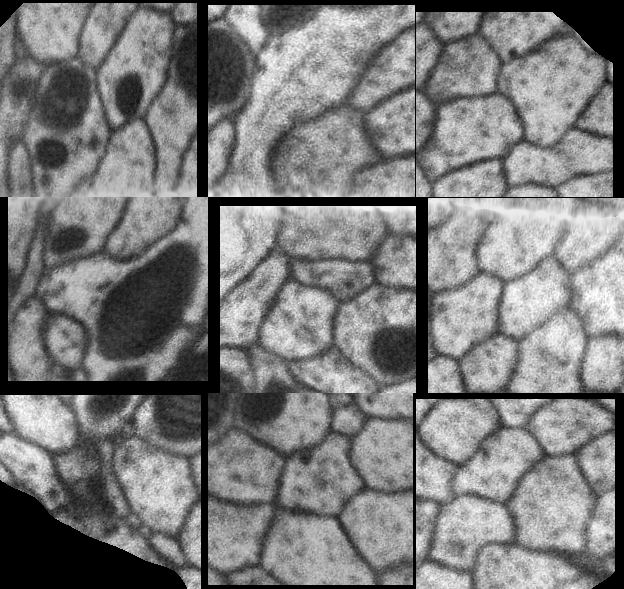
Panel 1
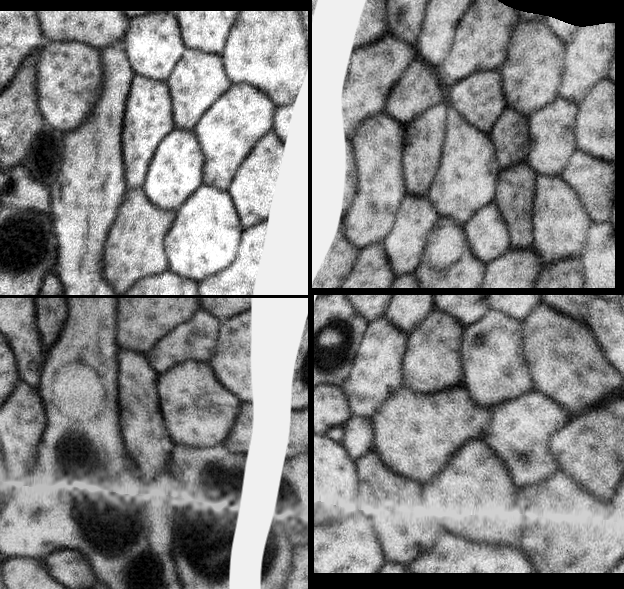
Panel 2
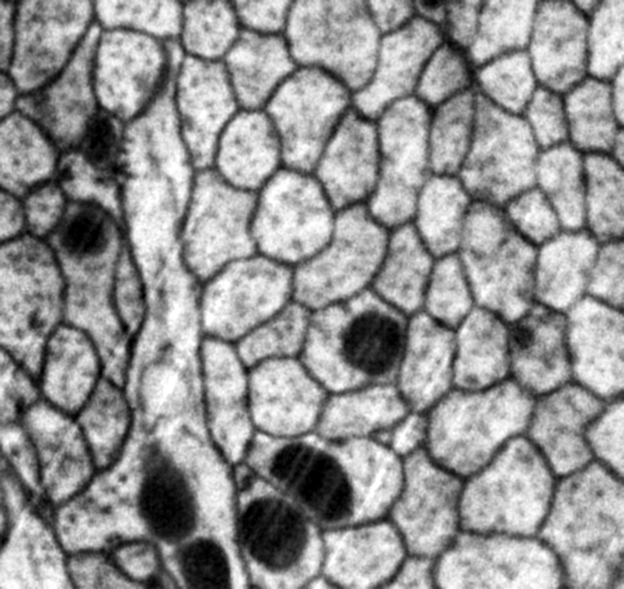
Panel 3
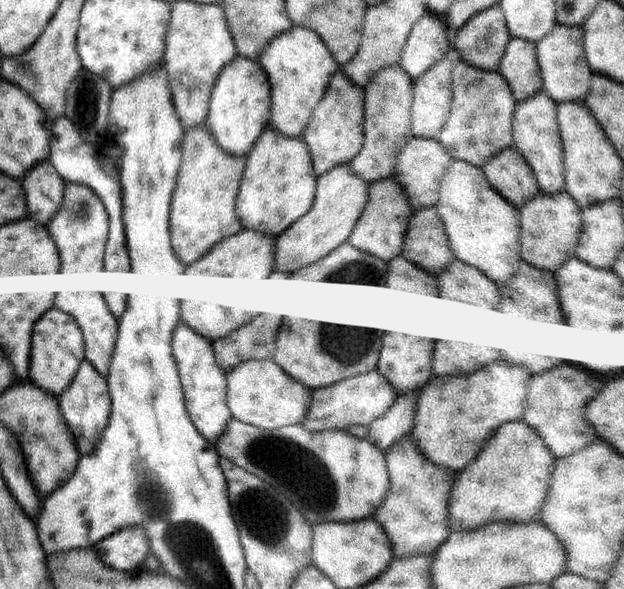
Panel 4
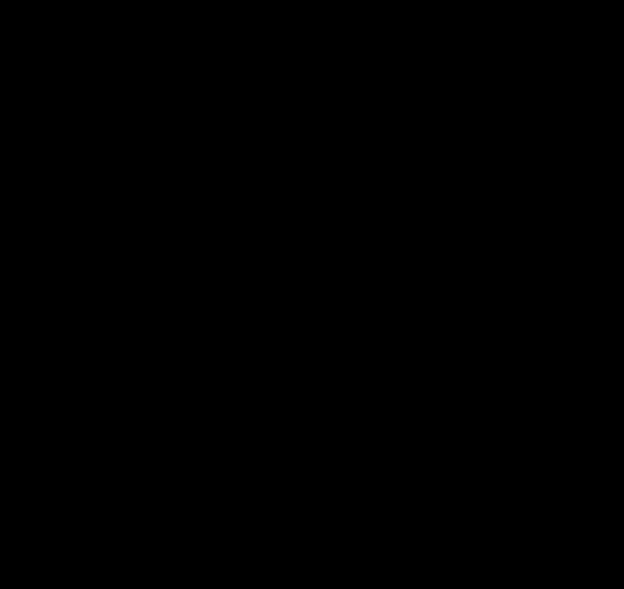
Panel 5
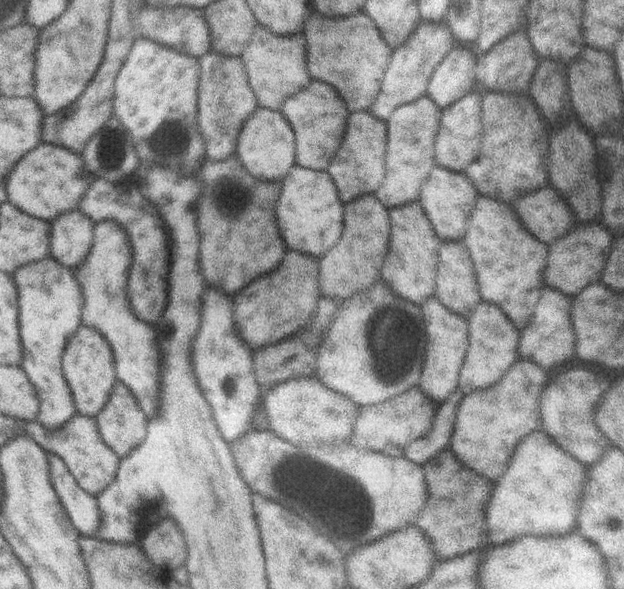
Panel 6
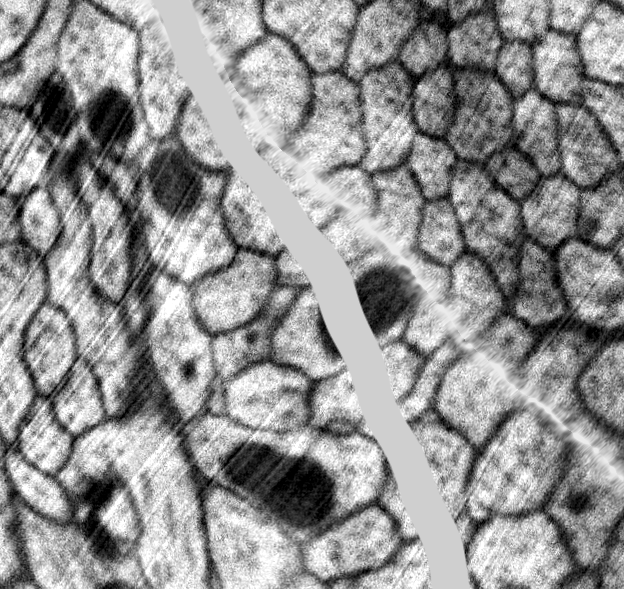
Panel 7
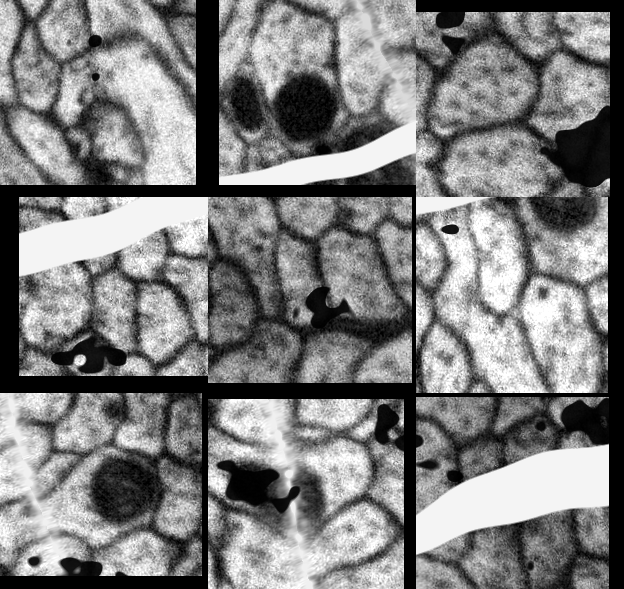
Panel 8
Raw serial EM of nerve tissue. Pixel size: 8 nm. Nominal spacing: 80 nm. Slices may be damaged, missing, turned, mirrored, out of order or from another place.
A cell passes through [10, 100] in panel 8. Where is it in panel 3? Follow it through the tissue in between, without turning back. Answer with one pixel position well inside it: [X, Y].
[30, 290]

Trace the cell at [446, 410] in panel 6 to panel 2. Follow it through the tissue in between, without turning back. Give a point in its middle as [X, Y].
[359, 433]

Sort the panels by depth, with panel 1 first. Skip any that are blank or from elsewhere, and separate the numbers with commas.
1, 2, 3, 4, 6, 7, 8

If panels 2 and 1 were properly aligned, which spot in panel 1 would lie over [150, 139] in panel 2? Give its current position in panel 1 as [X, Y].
[406, 74]

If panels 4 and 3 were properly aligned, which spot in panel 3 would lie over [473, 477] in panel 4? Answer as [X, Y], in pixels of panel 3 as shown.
[482, 486]

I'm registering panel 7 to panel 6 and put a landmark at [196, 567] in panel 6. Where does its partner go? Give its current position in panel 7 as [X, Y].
[145, 548]

